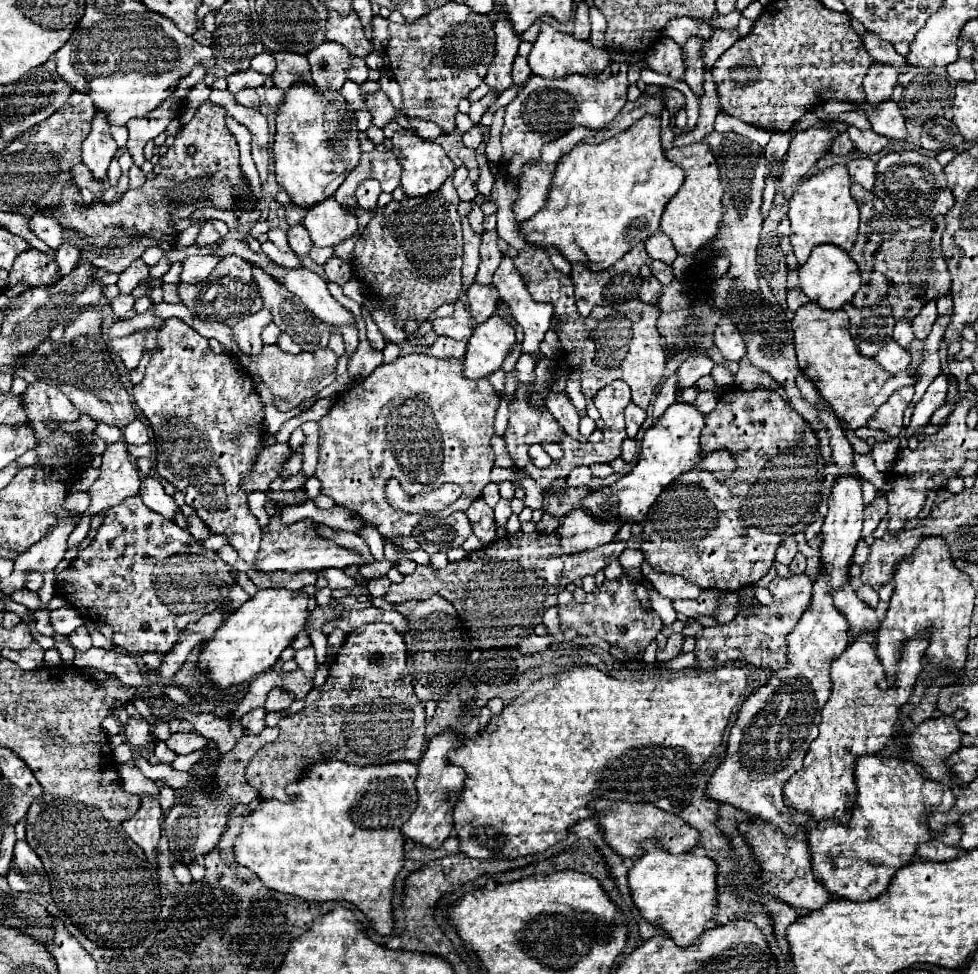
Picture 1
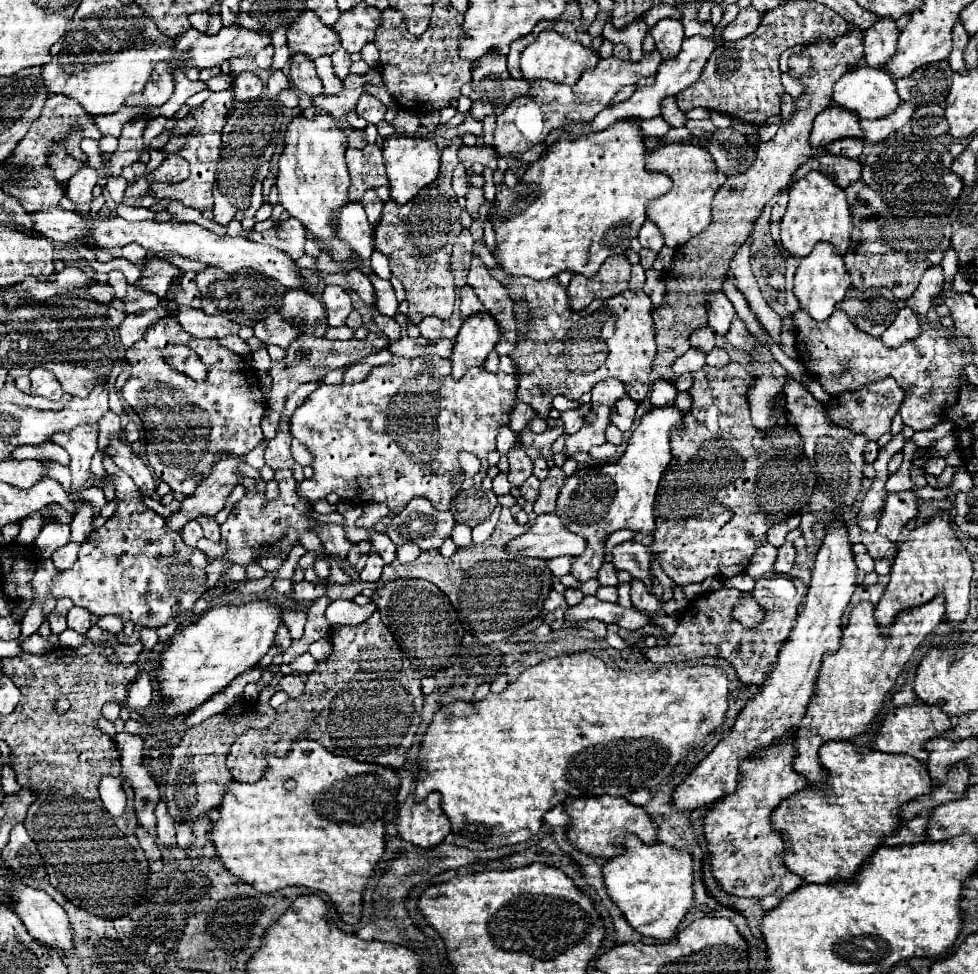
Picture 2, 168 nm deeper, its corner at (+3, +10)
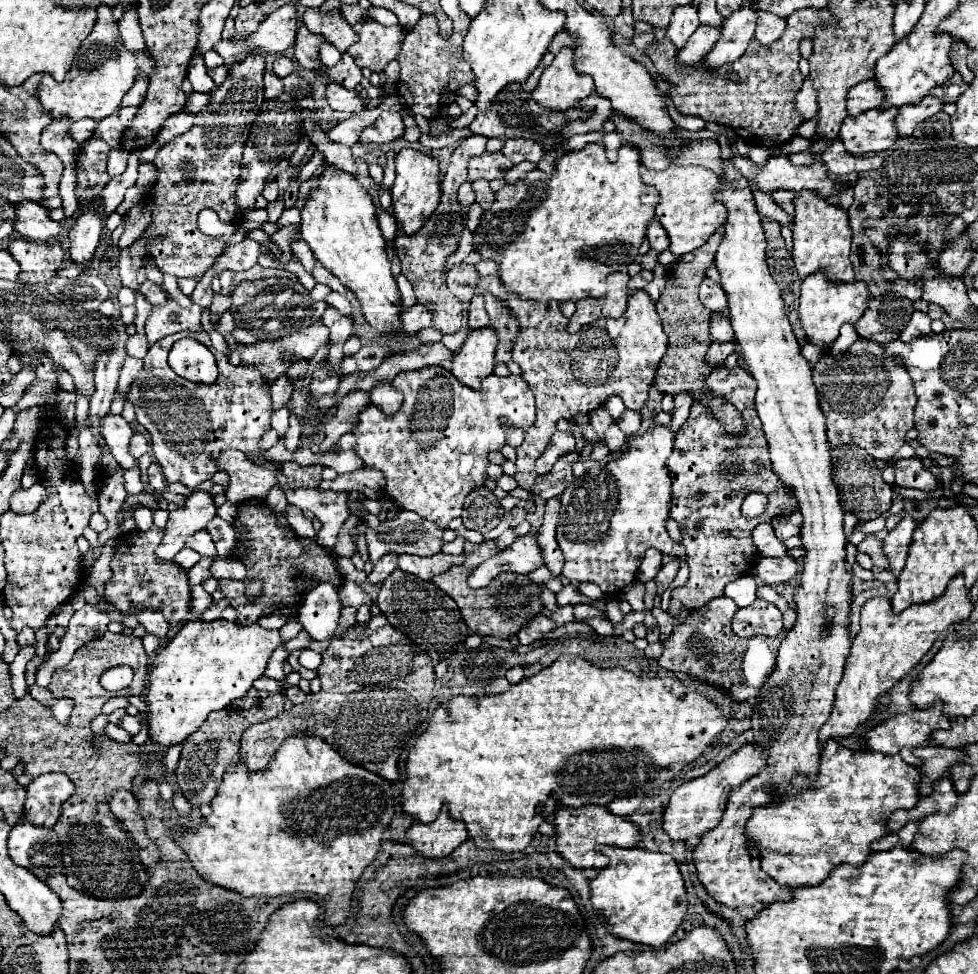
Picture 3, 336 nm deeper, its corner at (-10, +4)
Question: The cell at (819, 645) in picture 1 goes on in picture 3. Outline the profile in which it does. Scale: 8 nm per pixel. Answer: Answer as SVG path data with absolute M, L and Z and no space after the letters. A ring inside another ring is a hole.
M746 744L738 752L734 752L730 758L720 762L716 768L712 768L706 776L684 782L670 796L670 802L668 802L668 806L664 810L664 816L662 816L662 830L674 842L686 842L692 836L700 838L704 832L708 832L710 828L714 828L714 824L720 822L730 790L740 786L744 780L752 778L754 774L758 774L758 770L764 768L764 760L766 760L764 752L758 746Z

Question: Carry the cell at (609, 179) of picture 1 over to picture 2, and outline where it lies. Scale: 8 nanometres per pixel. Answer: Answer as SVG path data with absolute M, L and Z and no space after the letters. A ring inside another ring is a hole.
M635 118L617 120L597 134L559 140L549 154L527 168L525 176L513 190L503 184L497 188L495 206L489 212L489 220L497 236L497 262L511 276L529 276L535 280L547 280L563 270L593 276L609 256L629 250L631 240L637 238L643 222L647 220L647 204L671 188L671 178L667 174L647 170L645 158L647 148L641 126Z

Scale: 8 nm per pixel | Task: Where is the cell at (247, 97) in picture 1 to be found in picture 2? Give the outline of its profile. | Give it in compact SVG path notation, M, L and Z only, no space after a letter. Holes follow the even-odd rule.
M243 72L243 74L239 74L235 78L233 96L235 96L237 102L245 102L245 100L261 96L261 90L263 90L261 80L255 74L251 74L251 72Z

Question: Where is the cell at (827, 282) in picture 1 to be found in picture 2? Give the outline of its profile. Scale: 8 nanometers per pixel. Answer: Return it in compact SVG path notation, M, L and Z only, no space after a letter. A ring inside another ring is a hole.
M825 242L815 244L813 252L801 258L799 268L795 272L795 296L799 298L801 308L805 308L813 320L817 322L827 320L833 314L835 304L845 298L849 288L851 288L851 276L845 268L843 256L833 248L833 244L825 244Z

